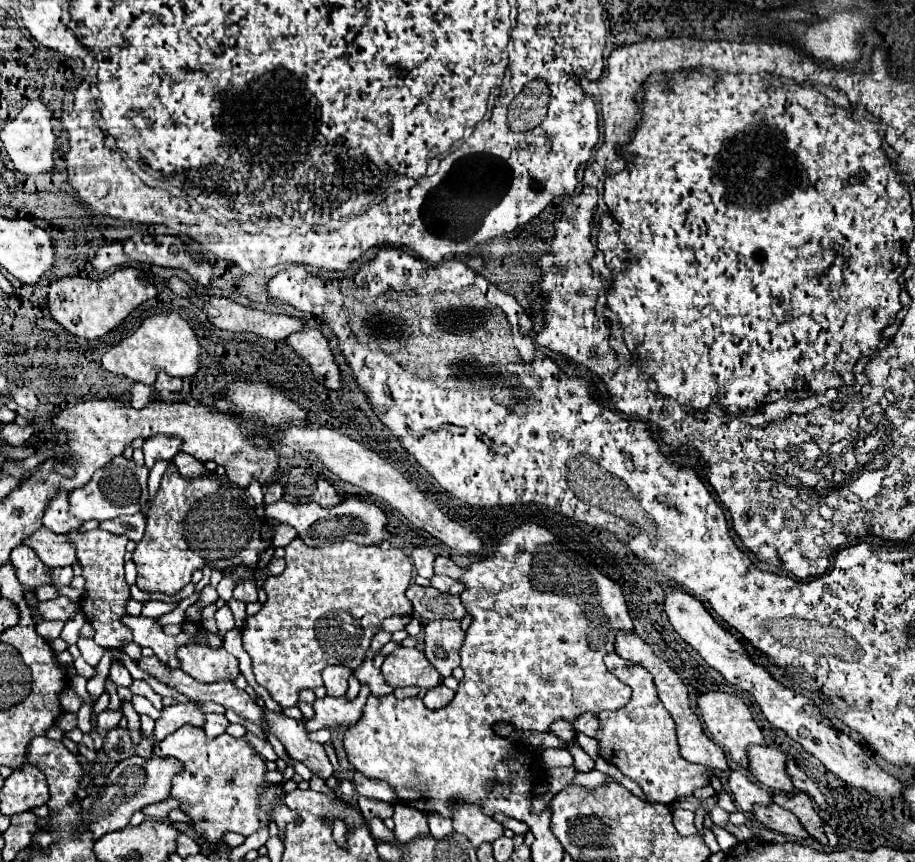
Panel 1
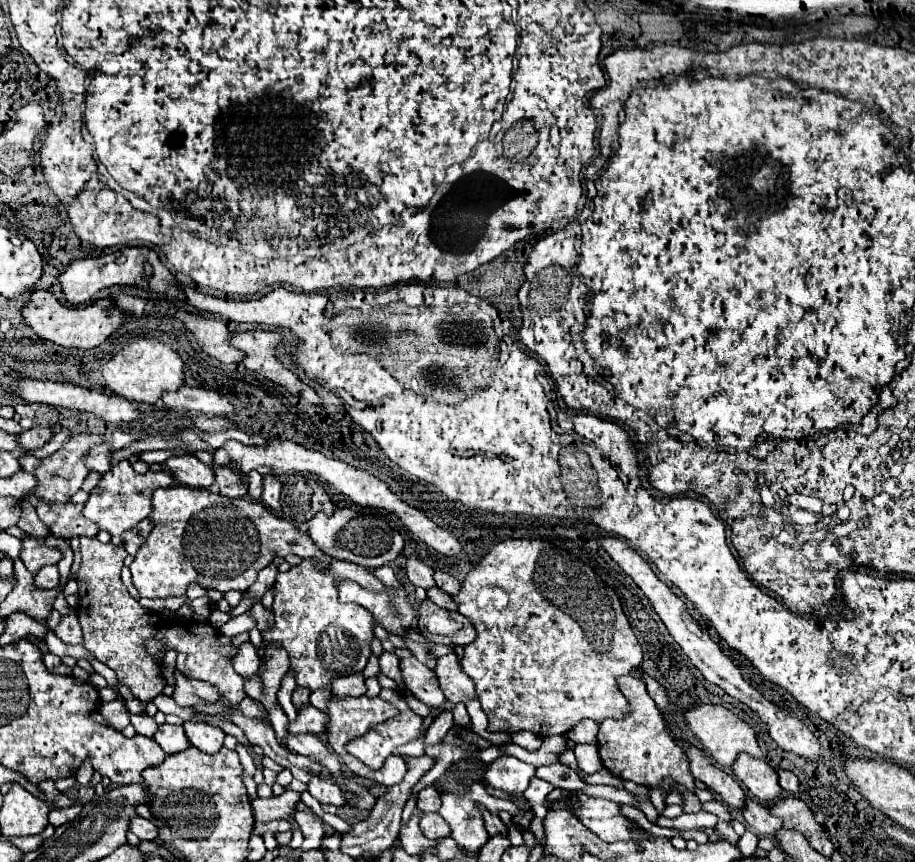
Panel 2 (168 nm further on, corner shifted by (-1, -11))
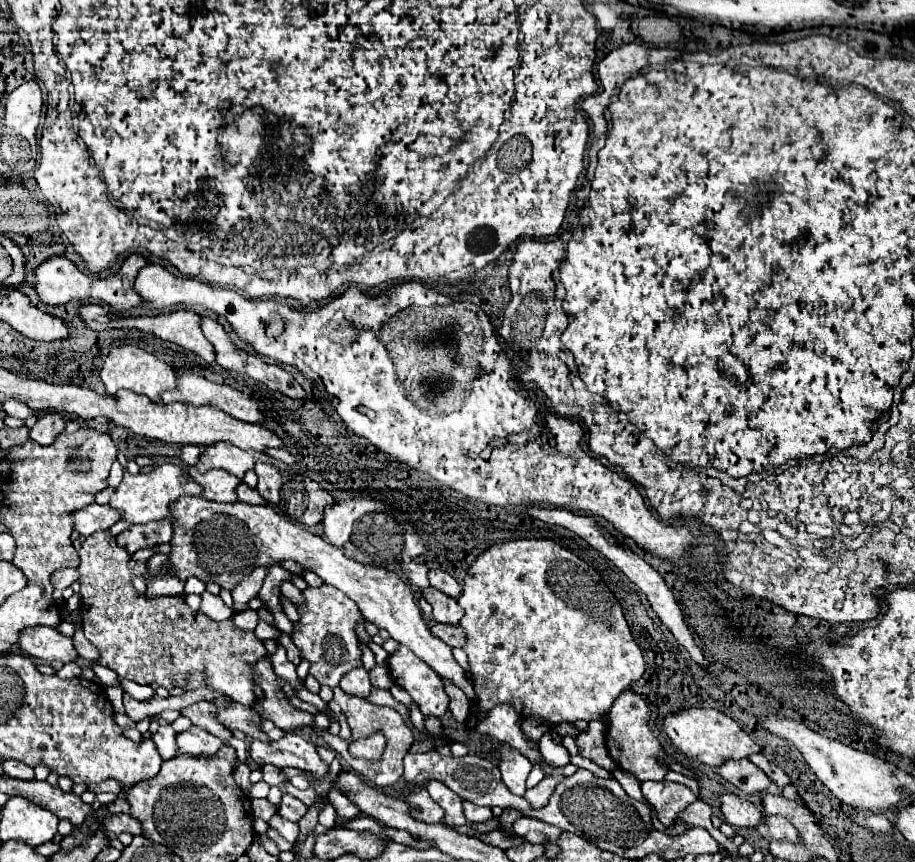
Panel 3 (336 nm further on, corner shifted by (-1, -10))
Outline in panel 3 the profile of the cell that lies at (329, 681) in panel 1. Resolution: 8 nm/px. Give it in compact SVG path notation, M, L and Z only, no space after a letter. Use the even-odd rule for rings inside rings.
M363 667L351 669L339 683L339 687L355 697L367 697L371 691L371 683L369 683L369 673Z

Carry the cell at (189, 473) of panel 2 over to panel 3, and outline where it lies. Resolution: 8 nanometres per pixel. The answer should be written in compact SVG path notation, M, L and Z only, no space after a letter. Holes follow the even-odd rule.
M187 467L187 473L191 475L191 479L197 479L197 483L201 483L201 487L205 487L205 499L207 501L217 501L217 503L235 503L237 499L237 485L241 483L241 479L237 479L235 475L227 473L227 471L209 471L209 473L197 473L195 467Z

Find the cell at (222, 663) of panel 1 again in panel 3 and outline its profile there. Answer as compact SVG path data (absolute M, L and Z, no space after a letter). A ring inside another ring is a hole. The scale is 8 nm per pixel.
M97 531L89 535L79 549L79 573L81 573L81 617L83 617L83 633L85 637L101 651L99 663L103 667L113 669L119 677L135 681L139 685L149 685L151 689L165 687L167 691L175 685L181 689L195 687L213 687L227 693L233 701L241 705L255 703L253 689L253 667L255 663L267 655L263 641L253 631L243 631L233 625L233 621L213 621L201 611L191 611L183 601L185 597L153 597L147 599L139 595L133 587L133 571L129 569L131 555L115 543L115 535L111 531Z

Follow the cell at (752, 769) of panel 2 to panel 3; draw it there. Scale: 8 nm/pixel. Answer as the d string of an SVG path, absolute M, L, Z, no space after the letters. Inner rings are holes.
M749 759L725 761L721 767L717 767L717 775L749 795L765 793L771 785L771 779L761 769L757 769Z

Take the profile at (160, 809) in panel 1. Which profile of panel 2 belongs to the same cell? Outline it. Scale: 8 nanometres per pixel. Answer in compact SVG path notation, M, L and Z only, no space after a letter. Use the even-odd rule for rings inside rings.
M135 816L131 820L131 832L137 834L141 840L155 840L157 838L157 826L153 824L153 820Z

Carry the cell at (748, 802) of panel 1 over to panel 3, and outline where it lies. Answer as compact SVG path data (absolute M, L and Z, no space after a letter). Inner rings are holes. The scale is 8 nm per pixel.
M765 815L765 825L757 827L759 833L763 837L771 837L771 839L785 839L789 843L801 843L799 833L793 829L793 825L783 819L783 817L767 817Z

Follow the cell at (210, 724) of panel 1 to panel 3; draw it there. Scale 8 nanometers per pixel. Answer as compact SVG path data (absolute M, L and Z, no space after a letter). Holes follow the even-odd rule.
M195 725L189 731L177 735L177 751L187 755L215 755L221 745L221 739Z

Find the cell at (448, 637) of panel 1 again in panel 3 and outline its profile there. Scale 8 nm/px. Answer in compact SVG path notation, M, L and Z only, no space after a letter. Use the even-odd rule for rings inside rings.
M445 681L445 691L449 695L449 709L451 709L453 717L459 723L465 723L467 717L469 717L469 701L465 699L465 693L449 681Z

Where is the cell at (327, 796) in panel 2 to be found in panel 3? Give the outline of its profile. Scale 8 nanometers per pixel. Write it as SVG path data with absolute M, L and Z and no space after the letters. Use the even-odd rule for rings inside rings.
M329 791L329 803L335 807L337 815L339 815L341 819L345 819L345 821L355 819L355 817L361 815L361 811L357 809L357 805L355 805L351 799L343 797L339 791Z

